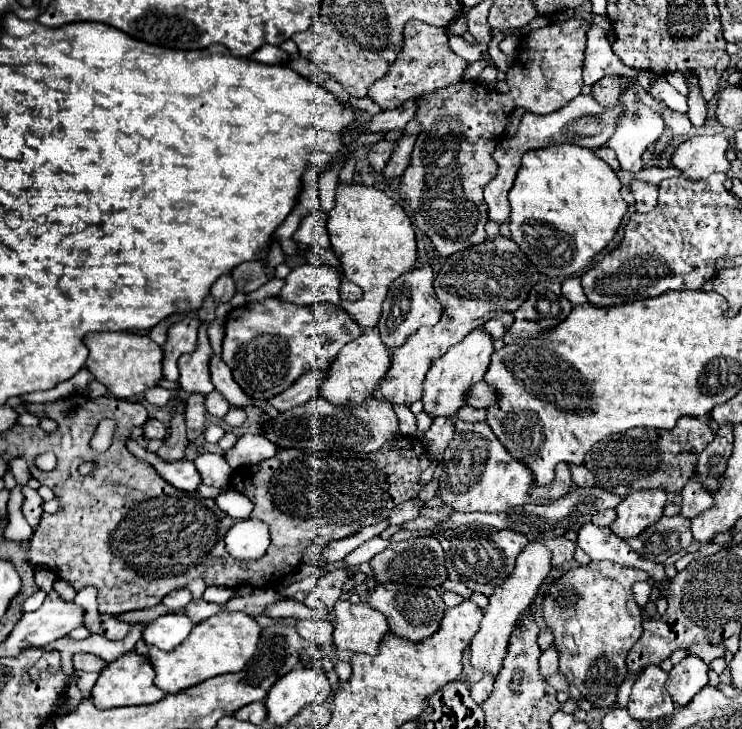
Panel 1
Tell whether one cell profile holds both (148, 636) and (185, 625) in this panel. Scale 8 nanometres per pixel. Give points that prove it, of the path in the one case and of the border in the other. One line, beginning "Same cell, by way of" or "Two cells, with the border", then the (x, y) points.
Same cell, by way of (167, 636)

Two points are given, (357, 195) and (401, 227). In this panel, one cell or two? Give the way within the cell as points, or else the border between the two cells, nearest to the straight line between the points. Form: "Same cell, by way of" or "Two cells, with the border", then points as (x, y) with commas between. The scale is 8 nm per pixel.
Same cell, by way of (399, 228)

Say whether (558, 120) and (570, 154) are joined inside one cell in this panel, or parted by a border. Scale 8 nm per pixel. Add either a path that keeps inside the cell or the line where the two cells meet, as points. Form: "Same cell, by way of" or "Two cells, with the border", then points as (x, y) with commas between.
Two cells, with the border (519, 172), (521, 159), (529, 151), (545, 149), (545, 147), (550, 147), (554, 144), (580, 145), (581, 147), (594, 150)

